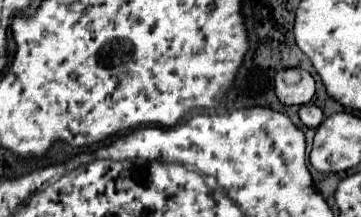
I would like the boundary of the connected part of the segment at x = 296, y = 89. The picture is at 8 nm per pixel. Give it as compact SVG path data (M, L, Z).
M290 68L276 74L276 96L282 104L308 104L314 96L314 78L302 68Z

